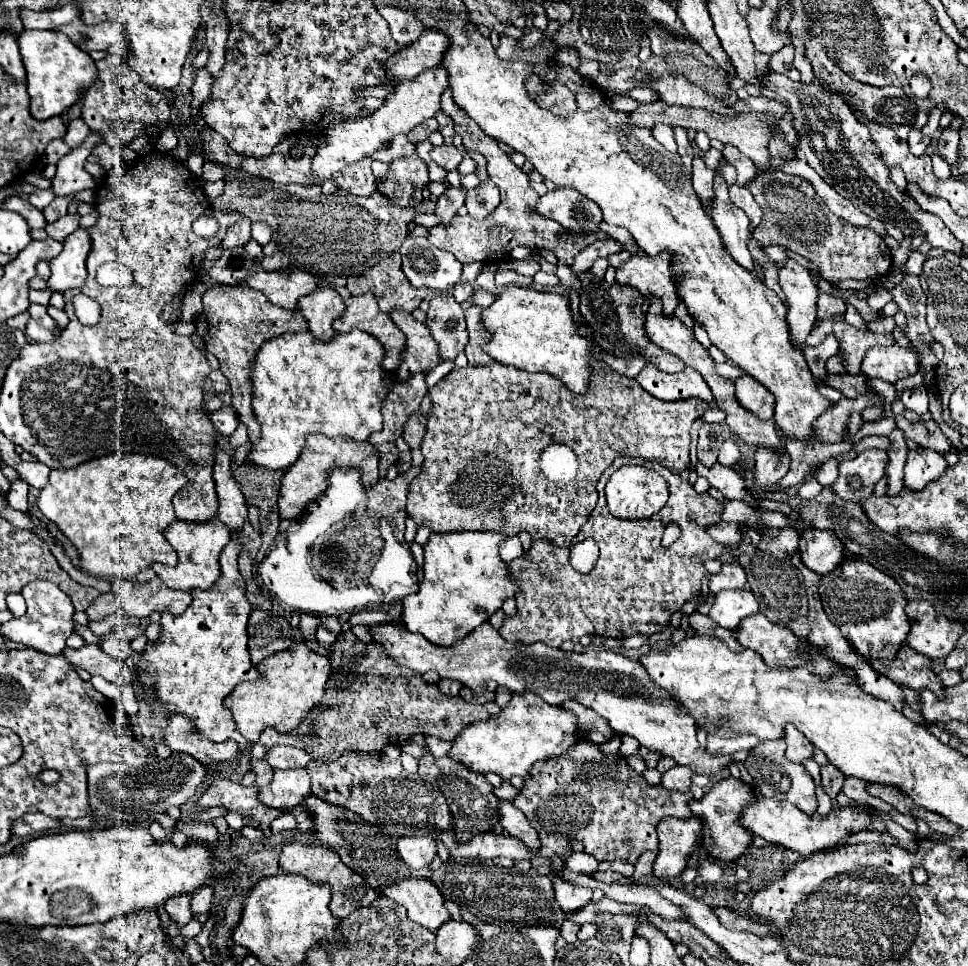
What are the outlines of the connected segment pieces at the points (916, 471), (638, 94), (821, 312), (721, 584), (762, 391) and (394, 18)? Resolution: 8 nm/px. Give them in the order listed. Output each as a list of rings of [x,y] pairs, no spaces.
[[[931,449],[909,451],[905,463],[905,487],[923,489],[933,479],[939,479],[947,471],[947,461],[941,453]]]
[[[635,87],[629,95],[631,95],[635,101],[639,101],[639,103],[653,103],[653,101],[657,101],[655,93],[653,93],[651,89],[647,89],[647,87]]]
[[[821,293],[819,303],[817,303],[817,315],[819,315],[819,319],[827,319],[827,317],[833,317],[833,315],[843,315],[845,307],[847,305],[841,297]]]
[[[723,565],[719,573],[709,575],[709,589],[713,595],[717,595],[721,589],[741,589],[745,581],[747,577],[741,565]]]
[[[741,375],[735,381],[735,397],[745,409],[755,413],[759,419],[773,419],[775,399],[769,389],[765,389],[761,383],[757,383],[757,379],[753,379],[749,375]]]
[[[375,3],[375,5],[379,7],[381,17],[389,23],[393,39],[395,39],[401,47],[405,47],[405,45],[417,41],[417,37],[425,31],[425,29],[417,23],[415,15],[411,15],[411,13],[407,13],[407,11],[401,11],[401,9],[397,9],[397,7],[385,7],[385,5],[381,5],[381,3]]]

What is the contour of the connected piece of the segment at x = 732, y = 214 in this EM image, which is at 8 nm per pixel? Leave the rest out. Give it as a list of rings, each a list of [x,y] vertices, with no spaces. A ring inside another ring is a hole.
[[[721,175],[715,177],[715,199],[713,199],[713,211],[711,217],[721,233],[725,249],[731,253],[731,257],[747,271],[757,275],[753,257],[747,251],[747,239],[749,239],[749,217],[741,213],[737,205],[729,199],[727,183]]]

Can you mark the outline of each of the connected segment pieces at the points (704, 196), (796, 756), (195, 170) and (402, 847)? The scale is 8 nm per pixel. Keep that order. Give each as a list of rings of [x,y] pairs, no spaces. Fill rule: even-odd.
[[[695,157],[695,161],[693,161],[693,187],[695,187],[703,205],[707,205],[707,201],[713,199],[713,177],[715,177],[715,171],[709,169],[701,157]]]
[[[787,725],[785,727],[785,743],[787,743],[787,759],[793,763],[803,763],[811,757],[813,753],[813,745],[809,743],[809,739],[805,739],[805,735],[801,735],[801,731],[797,731],[797,727]]]
[[[200,154],[189,155],[186,160],[187,167],[195,177],[200,178],[202,175],[202,167],[204,164],[204,158]]]
[[[401,837],[397,851],[409,869],[423,869],[431,865],[437,855],[437,843],[433,837]]]

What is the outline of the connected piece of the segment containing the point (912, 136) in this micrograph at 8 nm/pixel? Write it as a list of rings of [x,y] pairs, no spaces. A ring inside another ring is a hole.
[[[913,129],[911,133],[909,133],[909,139],[907,139],[907,143],[909,143],[909,149],[911,149],[911,153],[913,155],[921,155],[921,153],[925,153],[925,149],[927,149],[927,145],[929,145],[929,137],[925,137],[921,131],[917,131],[917,129]]]

